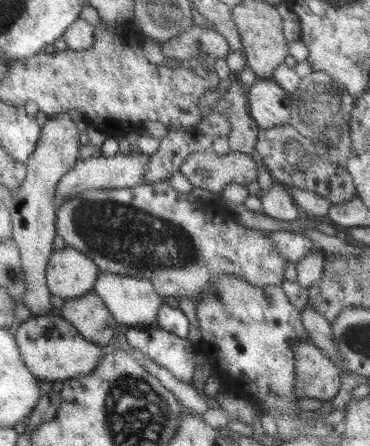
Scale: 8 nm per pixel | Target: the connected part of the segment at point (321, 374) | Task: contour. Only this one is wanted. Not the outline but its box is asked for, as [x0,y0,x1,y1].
[294,340,340,400]

